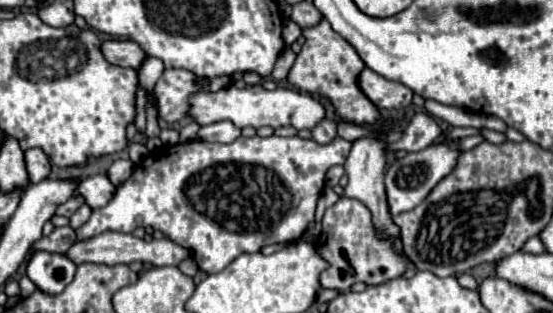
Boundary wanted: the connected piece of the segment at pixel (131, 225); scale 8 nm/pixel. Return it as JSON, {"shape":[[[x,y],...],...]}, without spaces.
{"shape":[[[276,134],[268,138],[240,136],[232,144],[192,140],[186,144],[164,146],[136,166],[134,174],[116,188],[114,198],[104,208],[96,208],[90,220],[76,230],[76,236],[78,240],[88,240],[90,236],[98,236],[108,230],[132,232],[134,228],[150,226],[180,246],[190,248],[200,270],[216,274],[222,272],[230,260],[244,252],[258,252],[266,244],[292,242],[300,238],[314,220],[316,202],[324,188],[328,168],[334,164],[344,164],[350,148],[352,142],[340,136],[336,136],[330,144],[318,144],[312,138],[280,138]]]}

